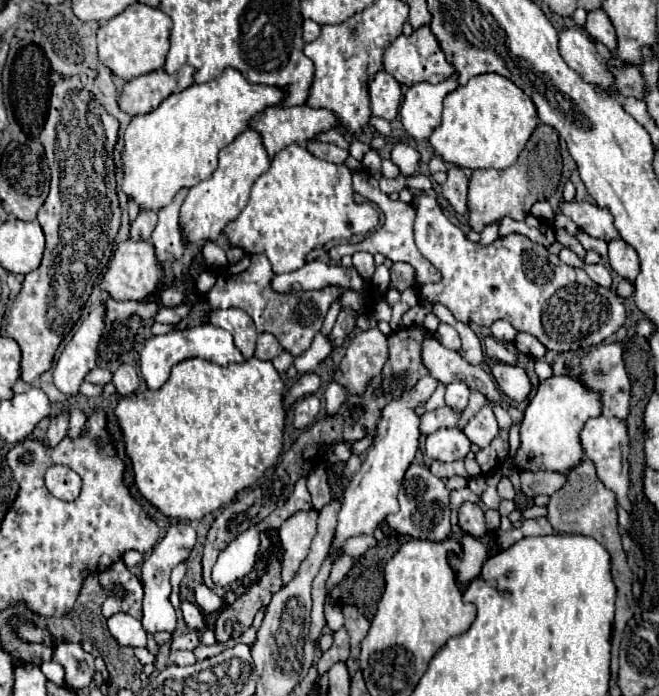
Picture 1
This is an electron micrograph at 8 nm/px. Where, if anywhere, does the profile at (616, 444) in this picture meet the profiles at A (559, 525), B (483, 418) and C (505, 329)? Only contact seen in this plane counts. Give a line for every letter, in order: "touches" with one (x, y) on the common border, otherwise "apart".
A: touches (600, 479)
B: apart
C: apart

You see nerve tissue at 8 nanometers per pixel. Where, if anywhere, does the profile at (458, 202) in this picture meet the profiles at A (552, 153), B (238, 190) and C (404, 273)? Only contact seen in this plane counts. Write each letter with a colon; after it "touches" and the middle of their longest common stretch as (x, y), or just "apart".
A: touches (467, 195)
B: apart
C: apart

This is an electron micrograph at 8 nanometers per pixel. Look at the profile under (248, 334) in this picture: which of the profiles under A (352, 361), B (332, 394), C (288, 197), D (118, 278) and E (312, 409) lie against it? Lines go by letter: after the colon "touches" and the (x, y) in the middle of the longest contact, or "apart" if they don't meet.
A: apart
B: apart
C: apart
D: apart
E: apart

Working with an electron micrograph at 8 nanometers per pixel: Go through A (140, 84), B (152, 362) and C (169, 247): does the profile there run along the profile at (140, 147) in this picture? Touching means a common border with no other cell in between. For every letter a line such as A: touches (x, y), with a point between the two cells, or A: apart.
A: touches (155, 107)
B: apart
C: touches (172, 199)

